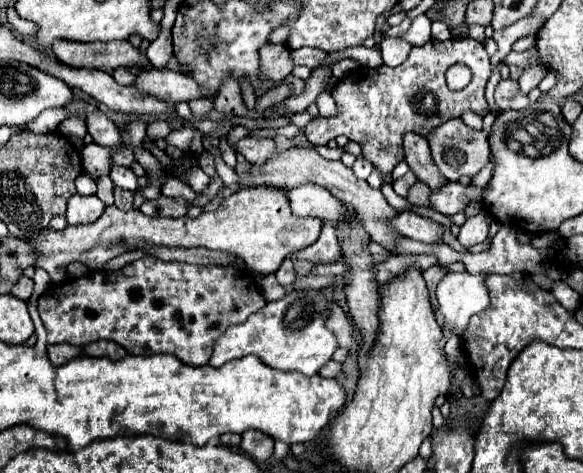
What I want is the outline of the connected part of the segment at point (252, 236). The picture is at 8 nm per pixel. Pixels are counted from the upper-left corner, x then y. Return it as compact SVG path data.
M251 186L233 192L217 210L203 212L197 218L151 218L139 210L123 212L117 206L107 206L101 214L101 220L93 224L67 226L65 230L45 228L37 232L29 244L37 256L35 268L47 270L53 282L65 280L63 272L71 262L83 262L87 268L99 270L107 260L131 252L141 244L169 248L205 246L211 250L223 250L243 258L251 272L273 274L289 254L313 244L321 226L323 220L293 216L285 188Z

